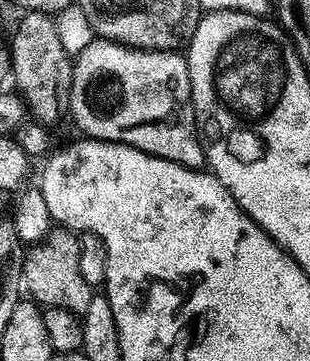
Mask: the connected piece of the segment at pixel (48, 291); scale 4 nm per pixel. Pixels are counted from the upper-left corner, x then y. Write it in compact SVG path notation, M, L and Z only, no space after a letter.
M54 229L40 243L25 252L22 260L22 281L29 298L43 308L59 307L75 313L88 309L96 294L84 281L82 245L79 236L69 229Z

